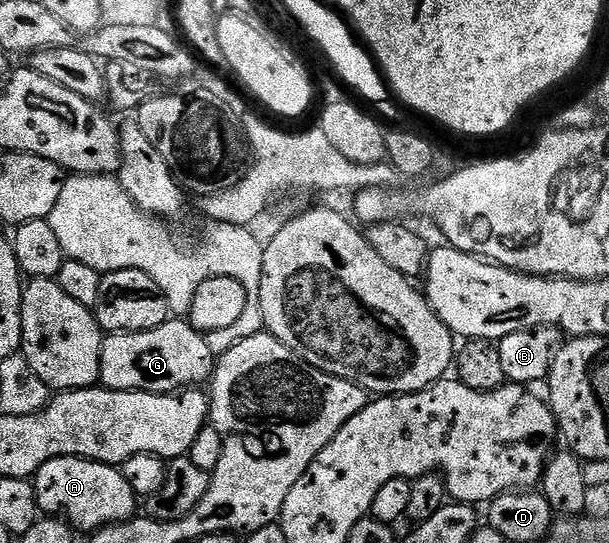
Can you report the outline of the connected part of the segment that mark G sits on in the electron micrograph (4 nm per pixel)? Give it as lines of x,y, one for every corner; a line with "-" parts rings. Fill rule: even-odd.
180,317
142,333
108,335
100,354
100,383
109,391
145,391
170,395
209,382
214,370
214,352
207,338

